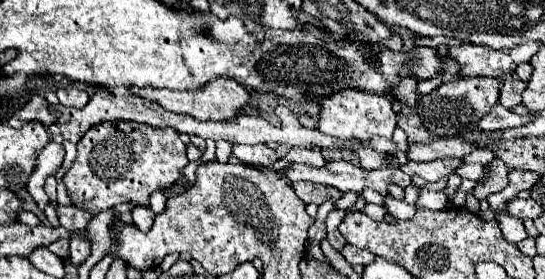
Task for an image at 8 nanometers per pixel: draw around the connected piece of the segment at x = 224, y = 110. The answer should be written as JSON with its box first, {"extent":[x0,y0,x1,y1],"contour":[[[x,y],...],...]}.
{"extent":[130,77,250,121],"contour":[[[214,77],[214,81],[208,81],[202,89],[196,89],[196,91],[172,91],[167,88],[154,89],[154,87],[136,87],[136,85],[130,89],[132,94],[150,99],[168,111],[190,115],[190,117],[196,117],[202,121],[206,121],[206,119],[224,121],[224,119],[236,117],[250,101],[250,95],[242,85],[238,85],[234,79],[224,79],[224,77]]]}

